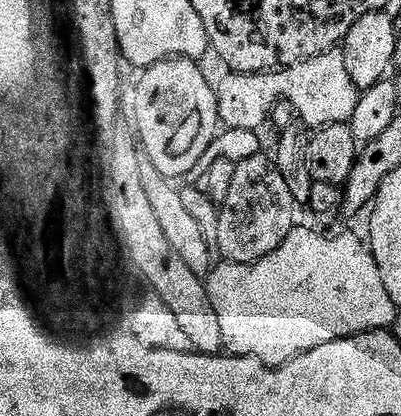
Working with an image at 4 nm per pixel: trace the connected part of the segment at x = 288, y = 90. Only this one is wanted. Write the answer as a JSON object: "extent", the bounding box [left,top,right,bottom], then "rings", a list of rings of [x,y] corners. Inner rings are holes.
{"extent":[217,50,360,132],"rings":[[[331,50],[302,60],[290,68],[273,72],[230,72],[222,81],[217,81],[218,119],[223,125],[238,132],[254,132],[262,119],[274,108],[277,100],[287,100],[299,112],[301,123],[307,129],[317,130],[329,124],[345,124],[356,110],[360,89],[353,84],[345,65],[342,50]]]}

